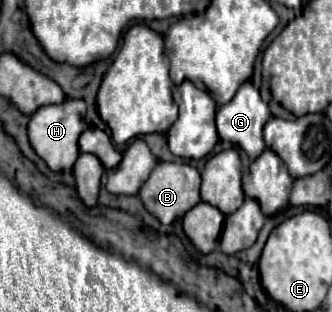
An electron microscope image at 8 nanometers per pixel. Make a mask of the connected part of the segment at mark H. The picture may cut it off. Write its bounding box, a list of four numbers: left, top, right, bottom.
[28,99,86,171]

